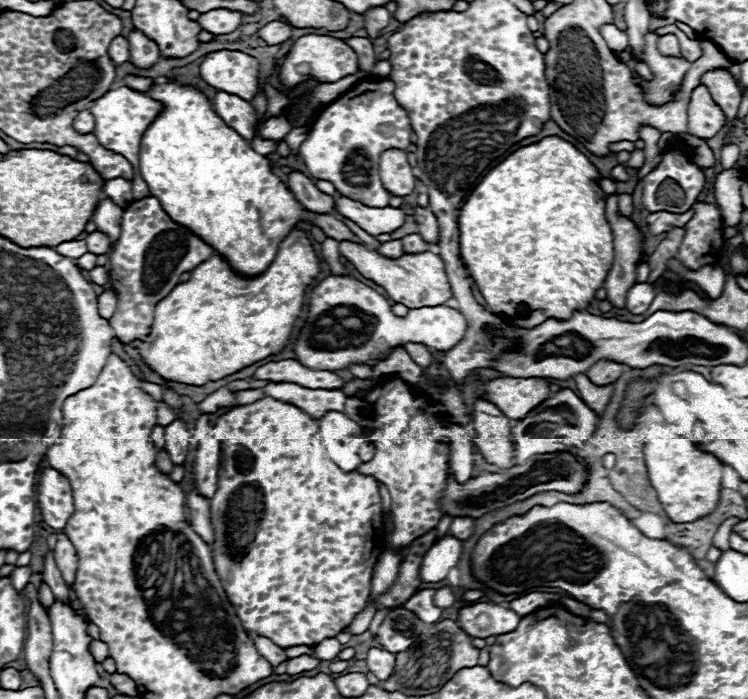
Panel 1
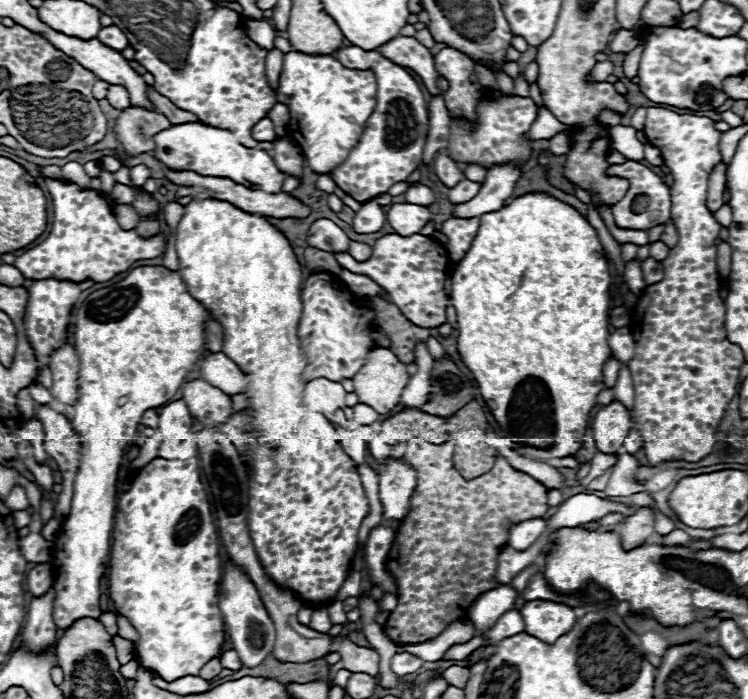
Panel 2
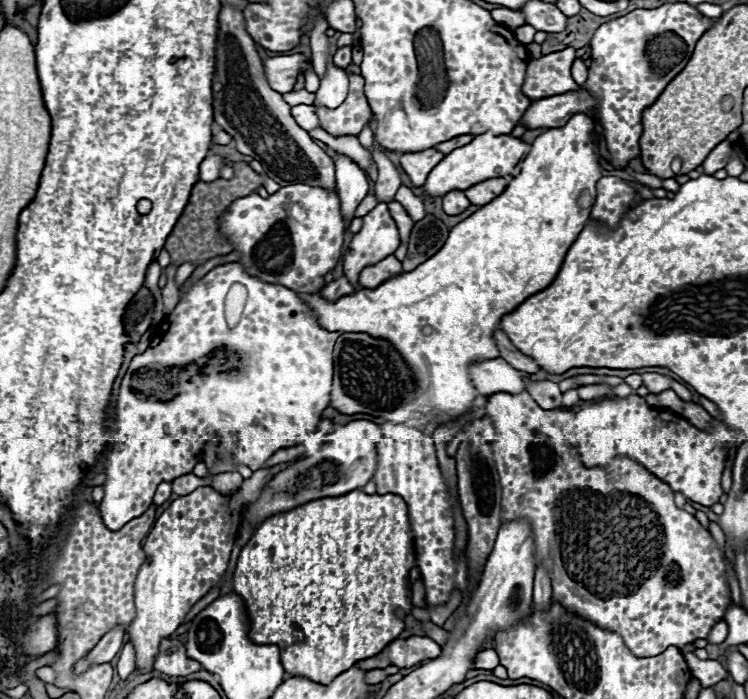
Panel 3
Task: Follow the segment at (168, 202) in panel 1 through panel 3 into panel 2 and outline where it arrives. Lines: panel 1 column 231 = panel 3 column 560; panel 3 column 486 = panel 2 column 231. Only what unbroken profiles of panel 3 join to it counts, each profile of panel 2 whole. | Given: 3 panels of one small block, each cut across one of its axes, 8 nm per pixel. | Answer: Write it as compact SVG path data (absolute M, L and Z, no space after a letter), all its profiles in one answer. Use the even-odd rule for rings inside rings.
M204 198L190 200L184 206L176 230L176 252L180 262L178 272L190 296L224 328L222 352L252 376L244 390L244 394L250 396L248 408L254 410L250 430L256 430L270 440L278 440L288 434L288 430L294 430L302 418L304 424L318 424L314 418L322 416L337 433L344 452L357 465L362 464L367 452L350 449L348 444L356 435L363 438L359 429L362 425L346 417L341 409L324 416L306 404L302 406L302 390L306 388L306 382L300 382L300 374L306 366L306 358L300 352L296 336L302 316L302 266L288 238L264 216L244 212L230 202ZM338 412L344 414L348 422L346 426L336 422Z

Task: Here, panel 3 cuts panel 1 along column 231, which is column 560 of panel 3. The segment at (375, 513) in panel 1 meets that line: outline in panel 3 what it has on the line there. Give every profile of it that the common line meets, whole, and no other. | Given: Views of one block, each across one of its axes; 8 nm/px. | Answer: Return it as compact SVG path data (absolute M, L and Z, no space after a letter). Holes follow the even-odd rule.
M496 392L496 394L490 394L488 400L486 400L486 416L492 420L494 430L496 430L496 438L492 442L492 452L494 452L494 458L496 458L496 468L500 470L502 522L516 520L516 518L526 518L532 524L534 536L536 536L536 562L546 562L548 564L548 560L550 560L552 596L562 606L572 610L574 614L592 620L594 624L598 624L604 630L618 632L624 638L626 646L640 658L662 654L668 646L682 648L686 644L696 642L698 638L708 638L710 630L724 618L728 606L732 604L730 586L728 586L728 578L726 578L726 562L724 562L722 550L718 548L712 534L692 514L688 514L686 510L676 508L674 492L670 490L670 486L666 482L662 482L660 478L656 478L652 472L648 472L638 462L630 460L630 458L614 458L606 468L584 468L582 462L580 462L580 456L574 450L570 450L570 444L566 440L562 440L562 430L560 430L562 420L572 422L574 412L562 410L562 408L542 410L532 400L532 396L528 392L520 392L520 394ZM616 474L622 474L622 478L618 482L610 482L610 478L614 478Z

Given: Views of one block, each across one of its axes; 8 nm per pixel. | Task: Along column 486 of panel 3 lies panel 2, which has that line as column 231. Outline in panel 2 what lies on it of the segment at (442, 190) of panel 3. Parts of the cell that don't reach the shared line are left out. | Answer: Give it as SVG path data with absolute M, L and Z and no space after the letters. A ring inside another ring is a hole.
M202 122L172 124L170 128L158 132L154 136L154 142L156 142L156 148L152 152L154 158L172 170L192 170L196 174L208 174L214 178L232 178L234 182L264 192L280 192L286 178L286 174L280 168L276 168L268 152L246 148L236 140L232 132Z

